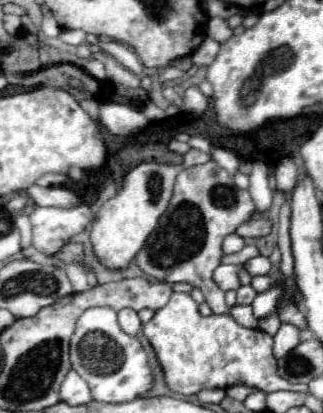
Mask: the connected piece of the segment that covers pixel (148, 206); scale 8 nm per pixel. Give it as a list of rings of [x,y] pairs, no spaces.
[[[190,149],[184,155],[184,161],[180,165],[162,165],[162,163],[140,163],[132,171],[126,173],[122,189],[116,193],[116,197],[108,199],[100,211],[96,213],[96,219],[92,223],[90,239],[94,245],[96,255],[104,261],[106,267],[110,269],[122,269],[128,267],[128,263],[134,259],[134,255],[142,249],[144,241],[148,235],[154,231],[158,225],[160,215],[166,211],[172,189],[174,189],[174,179],[180,171],[206,163],[210,159],[208,153]]]

